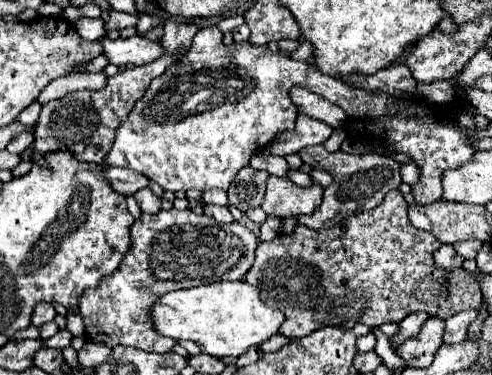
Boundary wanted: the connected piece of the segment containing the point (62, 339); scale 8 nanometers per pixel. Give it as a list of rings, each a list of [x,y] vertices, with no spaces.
[[[63,329],[60,330],[55,336],[46,340],[41,339],[41,341],[44,347],[64,349],[70,346],[72,335],[68,330]]]

